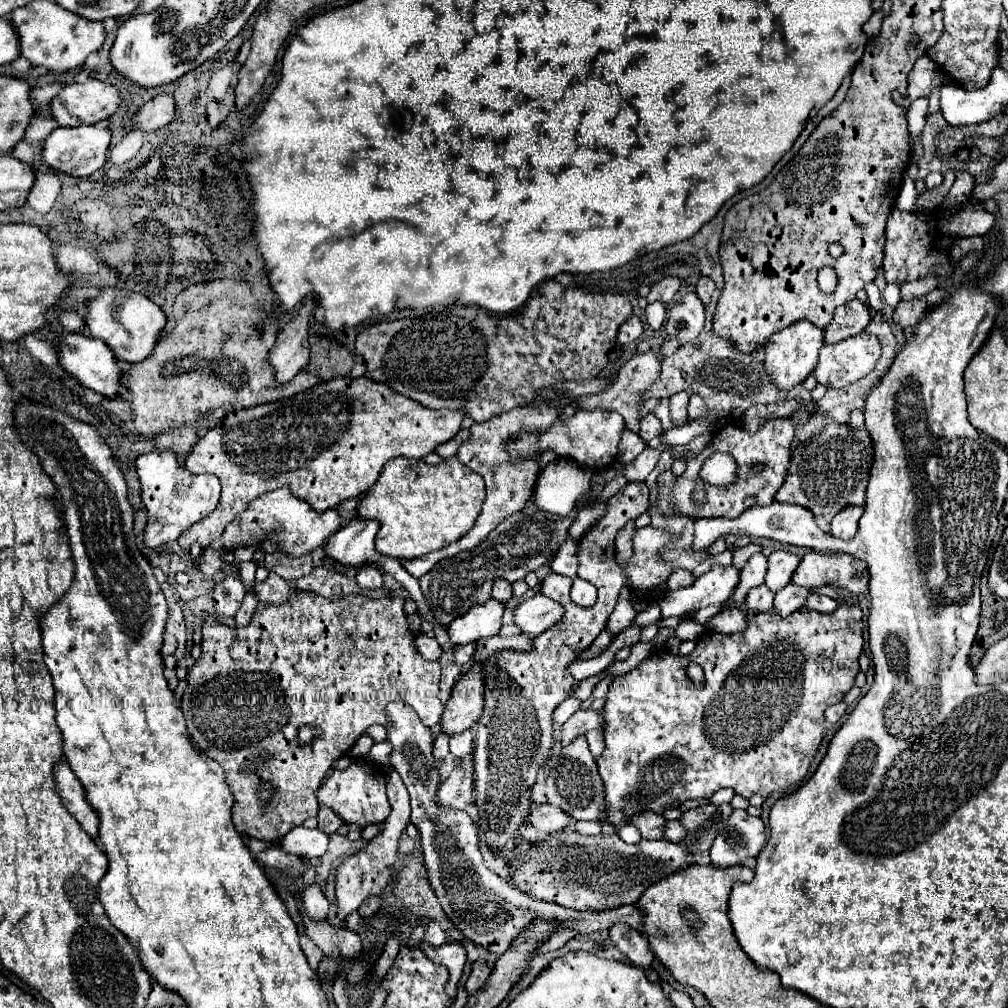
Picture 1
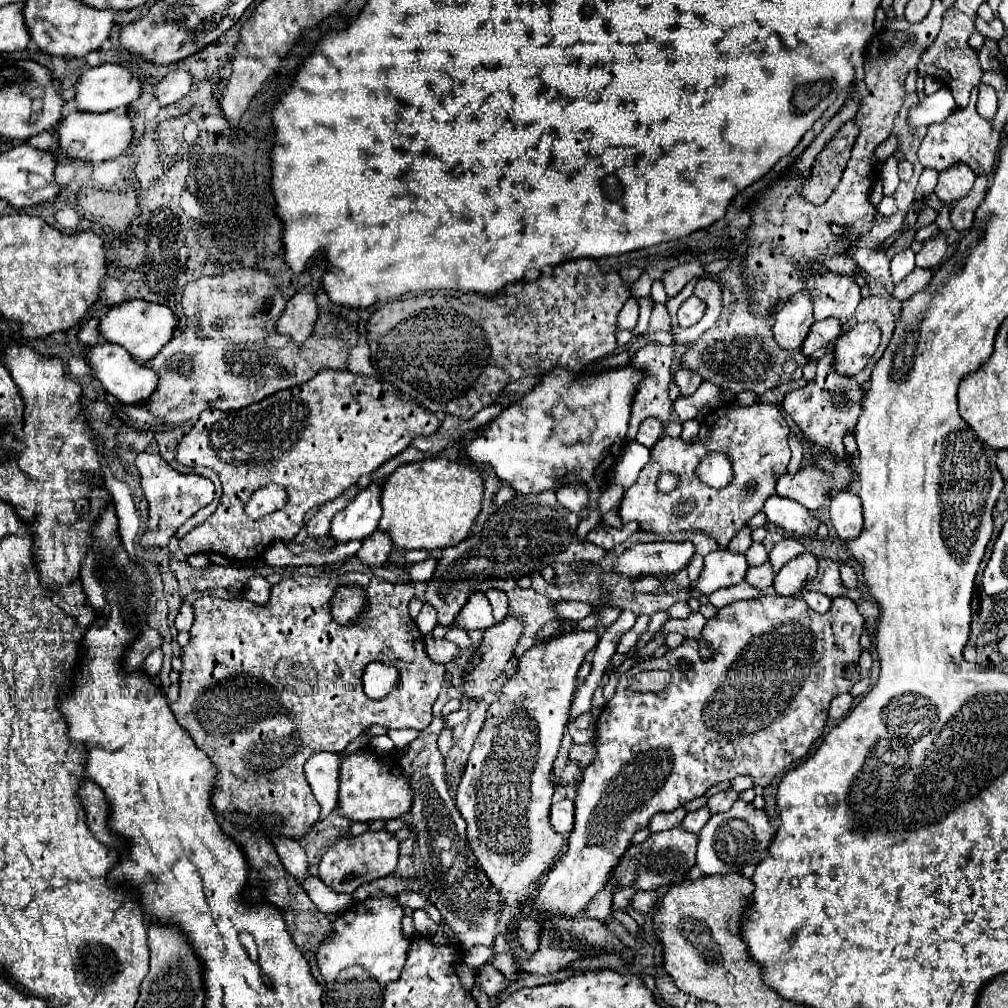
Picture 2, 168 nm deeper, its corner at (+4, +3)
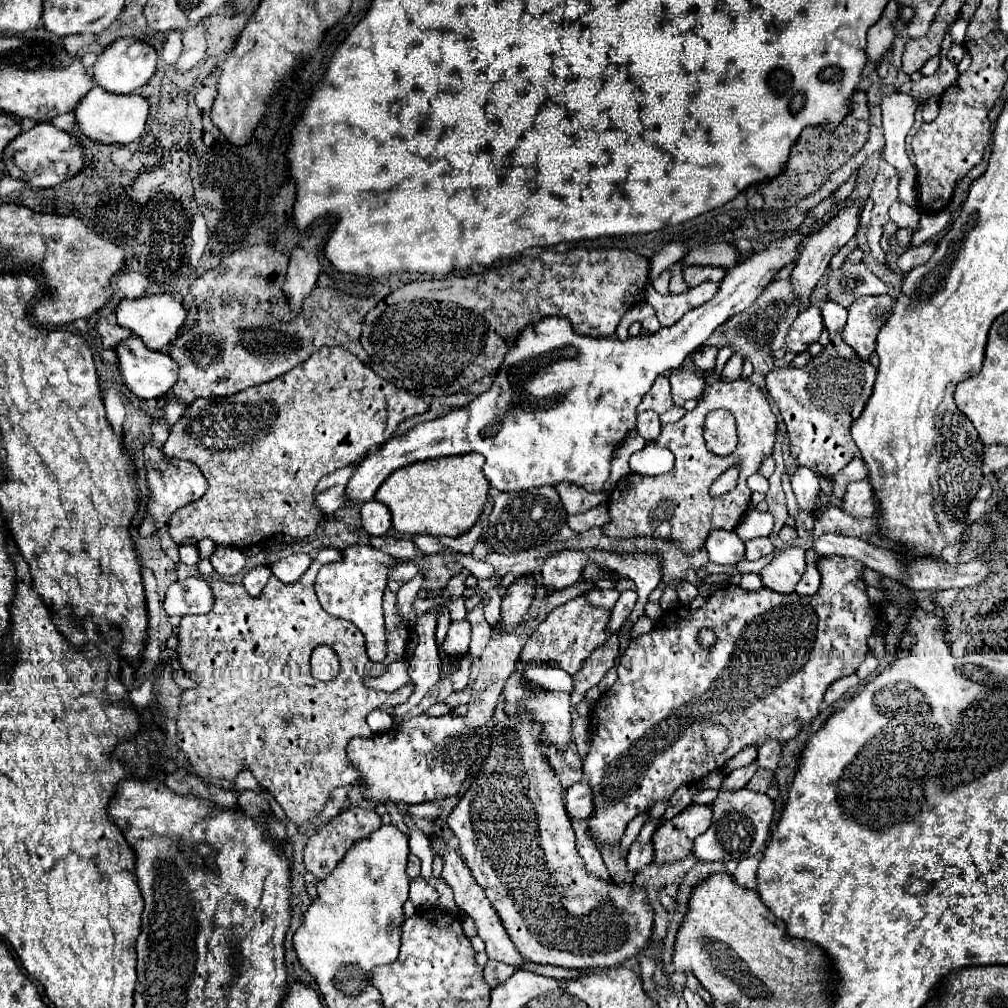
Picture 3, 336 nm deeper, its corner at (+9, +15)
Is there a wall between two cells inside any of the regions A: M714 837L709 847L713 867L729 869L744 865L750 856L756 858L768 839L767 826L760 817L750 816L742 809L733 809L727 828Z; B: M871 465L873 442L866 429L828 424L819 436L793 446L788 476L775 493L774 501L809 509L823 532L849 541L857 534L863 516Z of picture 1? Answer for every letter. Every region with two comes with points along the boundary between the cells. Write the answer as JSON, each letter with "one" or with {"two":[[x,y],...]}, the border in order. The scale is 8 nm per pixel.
{"A":"one","B":{"two":[[862,506],[853,504],[843,507],[830,521],[830,532]]}}

